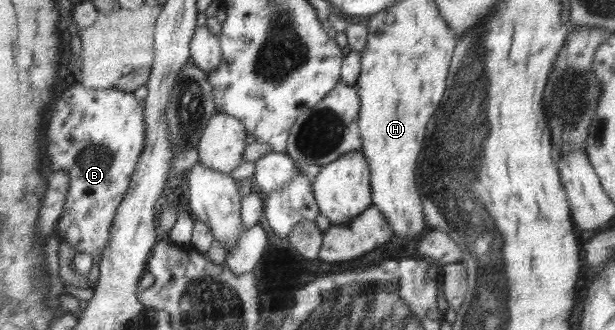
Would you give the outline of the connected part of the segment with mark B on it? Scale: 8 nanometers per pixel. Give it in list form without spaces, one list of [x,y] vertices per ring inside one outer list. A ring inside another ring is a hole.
[[[79,82],[68,88],[55,101],[54,112],[51,112],[46,128],[46,139],[50,141],[50,171],[66,171],[70,177],[66,202],[60,212],[56,229],[60,240],[74,246],[76,253],[85,252],[92,255],[92,267],[87,275],[91,285],[96,284],[99,279],[98,264],[109,240],[112,220],[130,186],[132,173],[146,142],[143,102],[138,101],[134,94],[117,90],[118,88],[112,85],[110,88],[104,88],[105,90],[95,89],[84,88]]]

